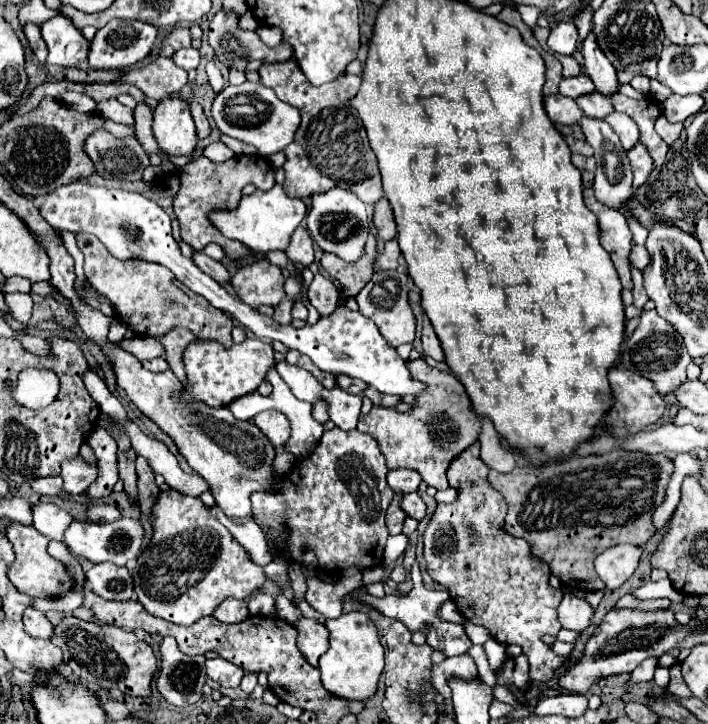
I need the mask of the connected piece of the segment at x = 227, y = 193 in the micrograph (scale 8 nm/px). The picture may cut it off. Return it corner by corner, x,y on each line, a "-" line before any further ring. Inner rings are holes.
236,155
224,163
212,163
208,159
194,159
192,163
188,163
186,167
182,167
180,171
180,191
174,197
174,213
176,219
180,221
180,231
182,231
182,239
184,243
188,243
192,249
204,249
208,243
218,243
222,245
222,249
226,251
228,257
232,259
240,259
242,255
246,255
246,247
224,239
224,235
220,235
220,231
216,231
216,227
210,223
208,213
214,209
232,209
238,205
242,189
248,183
254,183
260,191
268,191
274,187
274,169
270,165
270,161
266,157
260,155

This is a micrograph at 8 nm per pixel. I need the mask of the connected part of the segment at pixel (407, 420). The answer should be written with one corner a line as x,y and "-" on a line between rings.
422,357
410,359
408,369
412,371
414,379
420,379
420,383
426,385
424,395
418,395
416,403
406,413
398,413
396,409
386,407
372,407
368,415
360,415
358,431
368,433
378,441
388,469
414,469
420,473
420,477
424,477
424,483
440,491
448,487
446,469
452,459
478,441
482,421
470,409
466,391
452,373
430,367

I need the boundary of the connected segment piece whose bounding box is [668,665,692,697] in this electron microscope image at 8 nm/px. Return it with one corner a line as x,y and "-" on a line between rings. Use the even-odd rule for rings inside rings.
680,665
670,667
670,685
668,685
668,693
678,695
678,697
690,697
690,695
692,695
692,693
688,691
688,685
686,685
684,679
682,679

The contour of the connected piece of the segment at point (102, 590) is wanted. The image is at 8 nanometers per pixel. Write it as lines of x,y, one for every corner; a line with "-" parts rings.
100,563
94,565
86,573
90,581
90,589
100,595
102,599
114,601
128,601
132,599
132,575
126,567
116,567
114,563

